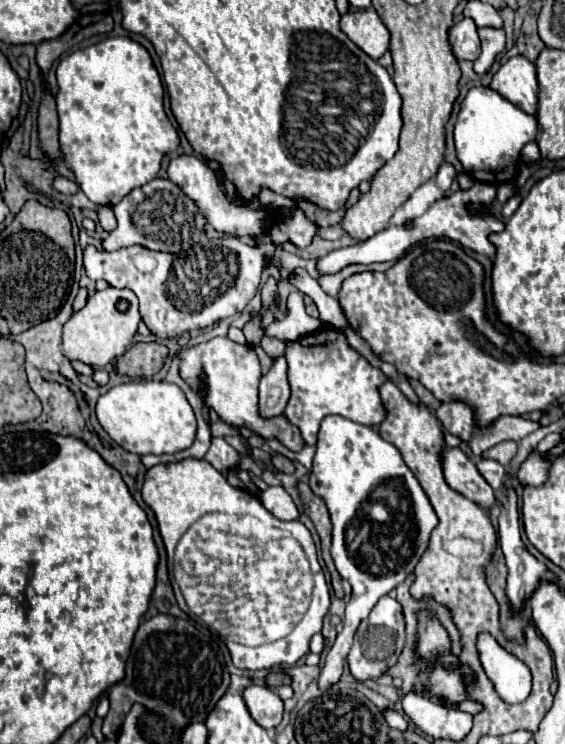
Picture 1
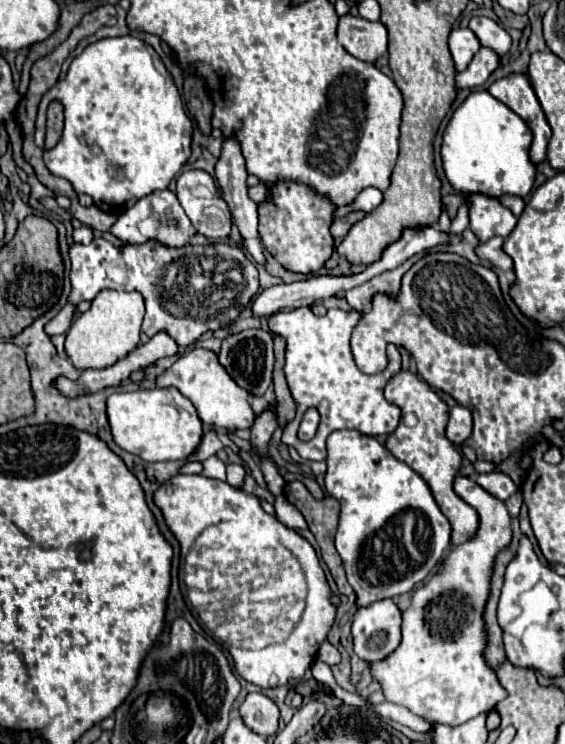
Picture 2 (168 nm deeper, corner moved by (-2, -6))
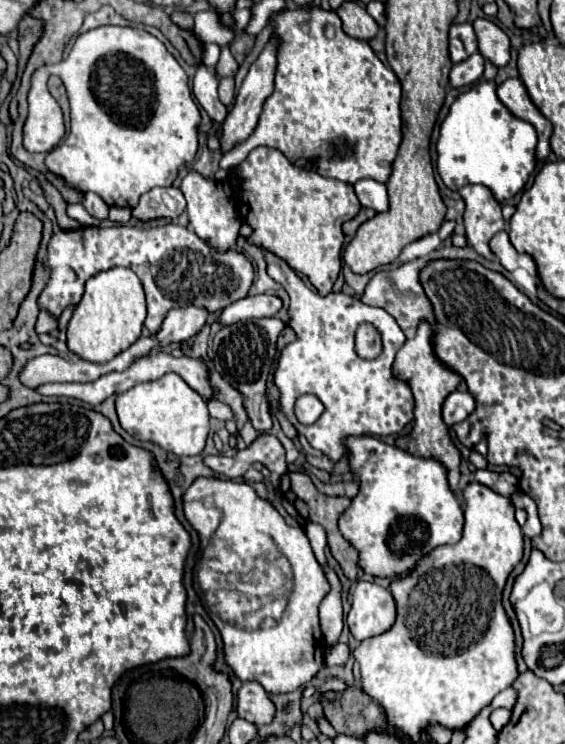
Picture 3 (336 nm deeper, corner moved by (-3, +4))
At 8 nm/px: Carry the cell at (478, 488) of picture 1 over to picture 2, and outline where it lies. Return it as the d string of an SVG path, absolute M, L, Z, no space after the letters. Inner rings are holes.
M457 476L455 492L471 508L477 510L479 528L471 540L451 548L447 558L443 560L443 566L437 570L437 574L427 584L419 586L413 592L409 606L401 612L403 614L401 644L387 658L369 664L371 676L381 684L381 690L387 702L395 702L399 706L409 708L415 716L421 716L431 722L447 724L447 726L459 726L479 716L481 712L495 708L495 704L507 696L507 690L499 684L497 674L487 666L485 656L483 656L485 646L487 646L483 612L485 612L489 592L491 592L491 576L495 568L495 558L511 542L511 516L505 508L505 502L491 498L491 494L487 494L479 484L475 484L469 478Z

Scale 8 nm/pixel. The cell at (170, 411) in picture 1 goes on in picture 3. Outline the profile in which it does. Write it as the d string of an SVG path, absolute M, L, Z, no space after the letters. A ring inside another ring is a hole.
M164 374L160 380L142 382L116 396L116 412L120 426L140 442L154 442L178 456L196 456L206 444L210 432L208 408L178 374Z

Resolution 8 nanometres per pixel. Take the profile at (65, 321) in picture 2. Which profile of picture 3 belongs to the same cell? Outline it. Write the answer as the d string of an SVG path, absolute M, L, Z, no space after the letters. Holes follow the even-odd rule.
M42 310L36 322L36 332L44 334L44 332L54 332L58 328L58 318L52 316L48 310Z

